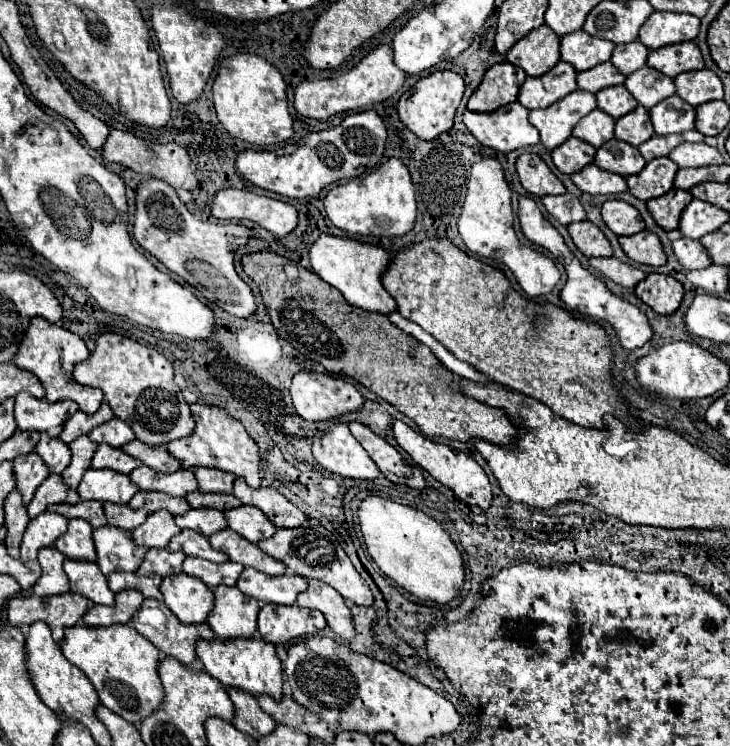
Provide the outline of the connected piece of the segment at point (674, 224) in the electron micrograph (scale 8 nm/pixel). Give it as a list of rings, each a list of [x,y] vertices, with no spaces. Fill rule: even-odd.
[[[670,189],[668,193],[664,193],[664,197],[656,197],[652,201],[648,201],[648,211],[652,213],[654,221],[664,229],[664,231],[672,231],[678,229],[678,219],[680,213],[684,211],[684,207],[692,201],[692,195],[688,191],[682,189]]]

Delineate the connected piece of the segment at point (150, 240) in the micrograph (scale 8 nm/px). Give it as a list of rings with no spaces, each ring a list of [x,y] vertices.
[[[150,177],[136,187],[134,217],[134,239],[140,247],[152,253],[188,285],[196,287],[208,301],[234,317],[250,317],[256,311],[250,287],[234,269],[234,251],[248,241],[248,227],[240,223],[206,223],[196,219],[168,183]]]

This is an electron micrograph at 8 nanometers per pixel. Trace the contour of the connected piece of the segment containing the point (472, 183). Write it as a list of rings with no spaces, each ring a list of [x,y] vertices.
[[[484,159],[472,165],[472,175],[468,181],[468,191],[466,199],[462,205],[462,213],[458,217],[458,231],[462,235],[462,241],[466,247],[476,253],[476,255],[496,255],[500,253],[500,261],[510,267],[514,273],[518,285],[522,291],[530,297],[546,295],[552,291],[552,287],[560,279],[560,271],[554,265],[554,261],[546,255],[542,255],[536,249],[528,249],[526,245],[520,243],[520,239],[514,233],[514,215],[510,209],[510,189],[504,179],[502,165],[496,159]]]

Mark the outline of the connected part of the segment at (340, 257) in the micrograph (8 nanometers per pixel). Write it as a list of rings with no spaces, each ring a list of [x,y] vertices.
[[[322,233],[310,247],[310,263],[314,273],[318,273],[326,283],[336,287],[350,305],[384,313],[384,315],[396,309],[394,299],[382,287],[382,281],[380,281],[380,275],[384,273],[388,261],[390,261],[390,255],[372,243],[362,243],[350,237],[336,237],[328,233]]]

